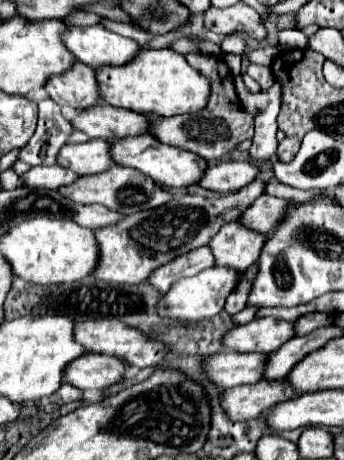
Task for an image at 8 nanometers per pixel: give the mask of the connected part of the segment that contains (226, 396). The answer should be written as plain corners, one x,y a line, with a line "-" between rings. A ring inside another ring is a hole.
283,380
283,384
257,382
225,390
219,404
229,420
251,420
265,414
275,402
283,402
283,398
293,398
295,394
287,380

